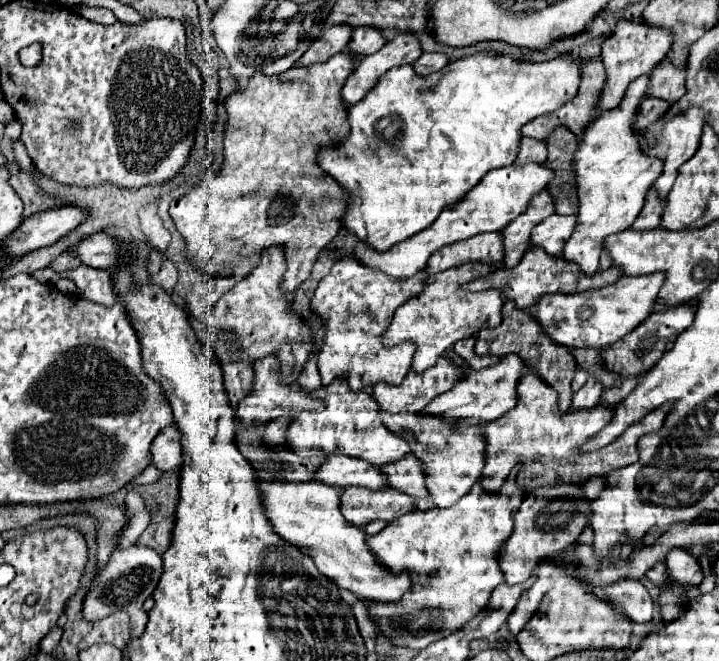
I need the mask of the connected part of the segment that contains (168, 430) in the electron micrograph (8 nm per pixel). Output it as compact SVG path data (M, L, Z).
M166 426L162 432L154 438L150 446L152 464L166 472L166 470L178 470L182 464L182 444L180 444L180 432L176 426Z

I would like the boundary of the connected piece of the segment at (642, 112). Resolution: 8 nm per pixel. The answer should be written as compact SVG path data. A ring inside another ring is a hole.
M644 98L640 102L636 120L634 120L634 132L644 132L652 122L656 122L666 108L670 108L670 104L666 104L666 100L654 100L654 98Z

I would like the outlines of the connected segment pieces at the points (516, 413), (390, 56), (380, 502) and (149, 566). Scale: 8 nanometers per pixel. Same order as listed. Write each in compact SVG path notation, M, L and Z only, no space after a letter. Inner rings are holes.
M524 372L520 376L516 398L518 402L510 412L484 426L486 464L480 474L480 486L484 492L500 492L504 480L516 464L532 466L544 462L542 466L548 480L546 484L552 484L554 476L556 482L582 484L592 476L604 476L606 472L610 472L608 468L602 468L600 460L592 460L588 454L578 454L574 452L574 448L590 440L598 432L598 428L604 428L608 424L612 408L598 406L594 408L594 412L560 414L558 396L554 396L554 390L546 388L546 384L542 384L542 380L538 380L536 376L530 376L530 372Z
M396 34L394 40L386 42L376 54L364 58L352 74L346 78L346 84L342 88L342 100L346 104L356 104L362 100L380 80L384 72L396 66L414 64L422 54L422 48L418 44L418 36L412 34Z
M346 488L340 496L340 512L348 524L366 526L374 520L392 522L412 510L412 496L390 492L390 488L370 492L368 488Z
M130 546L130 548L114 550L108 558L108 564L104 568L96 570L90 590L82 602L84 620L96 622L96 620L102 620L102 618L114 614L116 610L124 610L132 618L132 638L140 636L146 626L148 614L144 610L136 610L136 608L142 608L144 600L152 596L152 592L160 580L160 574L162 574L162 558L152 548Z

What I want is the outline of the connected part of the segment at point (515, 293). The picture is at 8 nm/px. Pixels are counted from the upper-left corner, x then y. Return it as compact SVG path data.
M528 248L516 268L510 268L510 270L498 268L490 274L492 288L500 290L520 310L528 308L532 302L536 302L544 294L552 294L552 292L576 294L576 292L586 292L586 290L594 290L594 288L612 284L614 280L618 280L618 268L608 268L604 272L596 272L594 276L584 276L576 264L570 264L556 256L546 256L542 248Z

